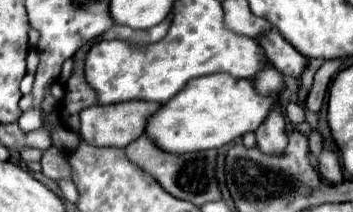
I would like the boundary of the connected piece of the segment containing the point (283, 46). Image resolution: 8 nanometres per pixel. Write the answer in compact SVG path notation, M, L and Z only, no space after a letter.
M270 29L268 33L260 35L258 43L266 51L266 57L270 63L284 75L298 77L306 69L306 59L300 55L276 29Z

